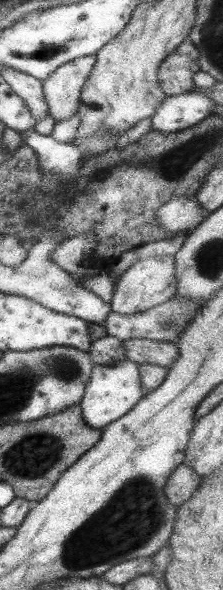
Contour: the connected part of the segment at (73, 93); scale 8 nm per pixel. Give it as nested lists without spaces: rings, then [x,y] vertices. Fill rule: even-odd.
[[[91,55],[66,62],[41,81],[48,114],[54,122],[69,119],[76,113],[81,88],[95,64],[95,59],[96,55]]]

